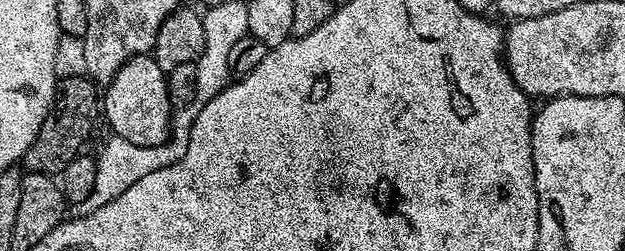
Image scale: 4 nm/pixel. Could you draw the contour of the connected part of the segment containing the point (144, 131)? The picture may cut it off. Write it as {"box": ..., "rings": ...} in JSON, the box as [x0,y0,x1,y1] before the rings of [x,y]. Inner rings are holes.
{"box":[100,55,172,146],"rings":[[[153,55],[134,56],[122,66],[114,79],[105,85],[100,108],[104,120],[110,123],[110,132],[136,146],[160,146],[170,138],[172,109],[166,81],[167,73],[156,66]]]}

